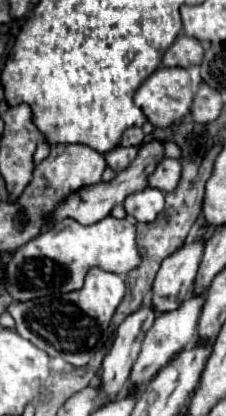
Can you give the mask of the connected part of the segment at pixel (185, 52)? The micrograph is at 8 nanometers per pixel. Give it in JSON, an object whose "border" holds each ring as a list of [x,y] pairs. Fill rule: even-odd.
{"border":[[[179,34],[171,48],[163,56],[163,66],[179,66],[179,68],[189,68],[189,66],[199,66],[203,60],[203,46],[199,40]]]}

